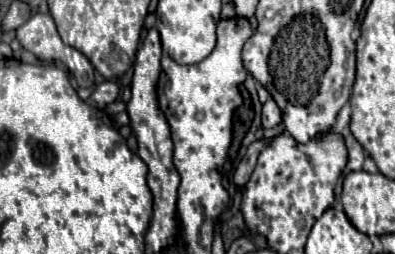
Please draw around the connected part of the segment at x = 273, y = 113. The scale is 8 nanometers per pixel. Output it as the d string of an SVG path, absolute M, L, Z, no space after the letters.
M269 99L263 105L261 123L263 123L263 127L277 127L281 123L281 111L279 111L279 107L277 107L277 103L273 99Z

